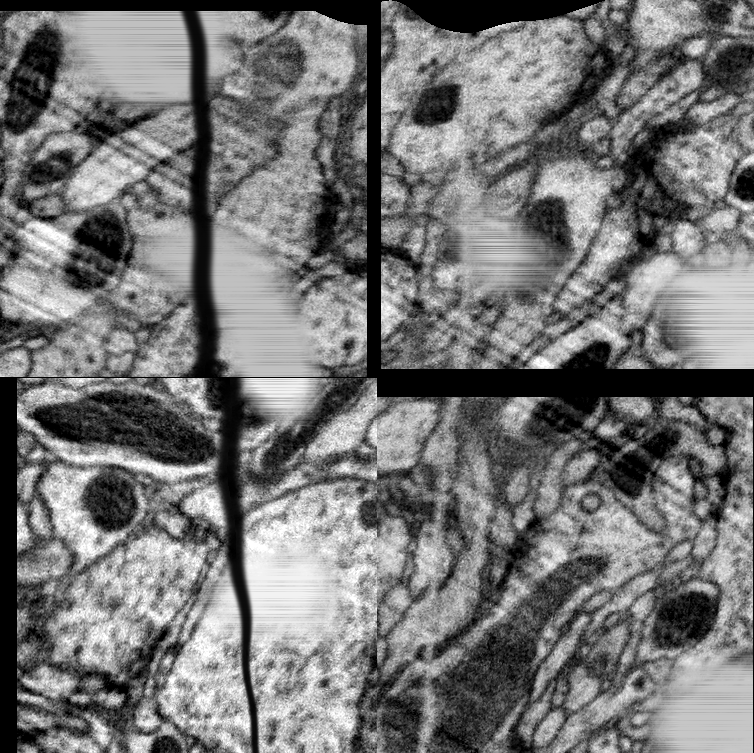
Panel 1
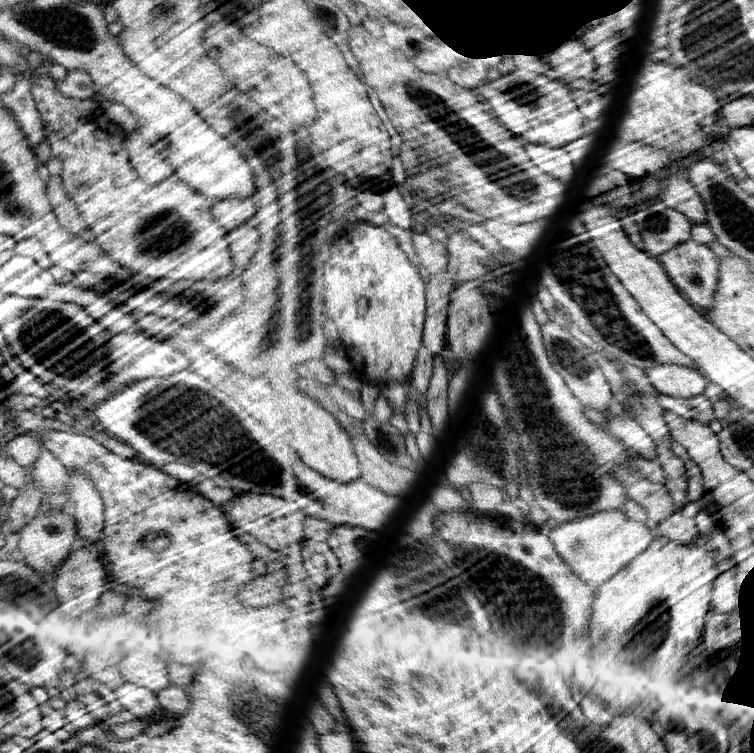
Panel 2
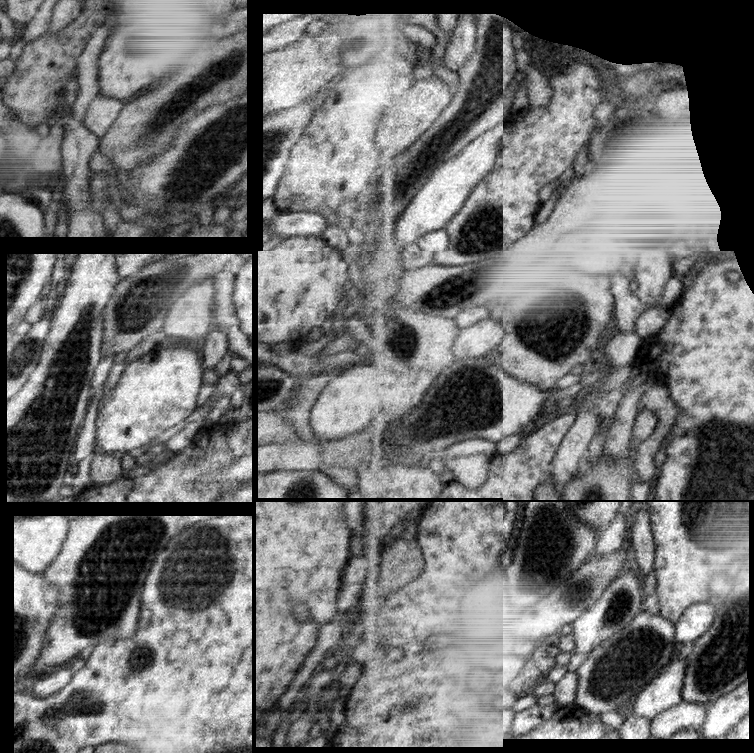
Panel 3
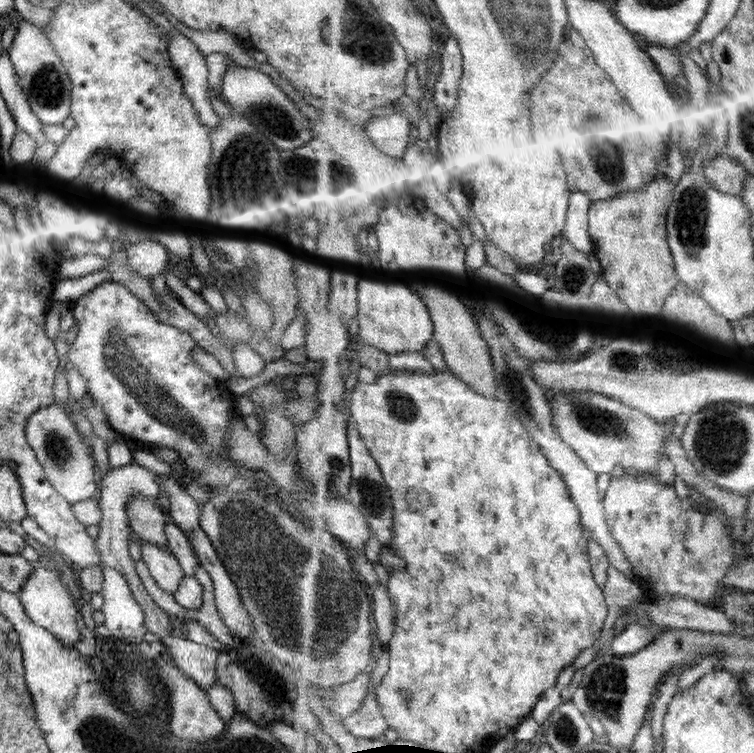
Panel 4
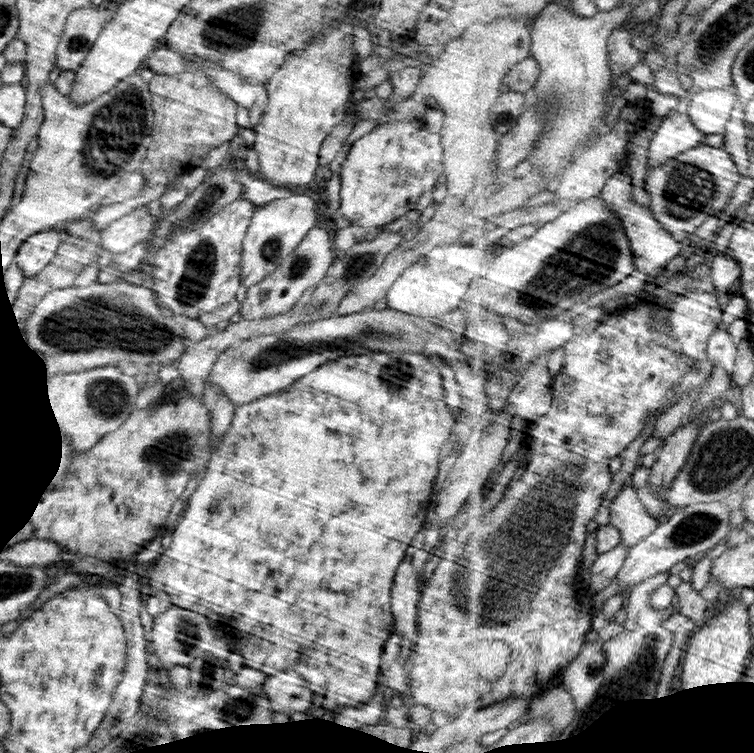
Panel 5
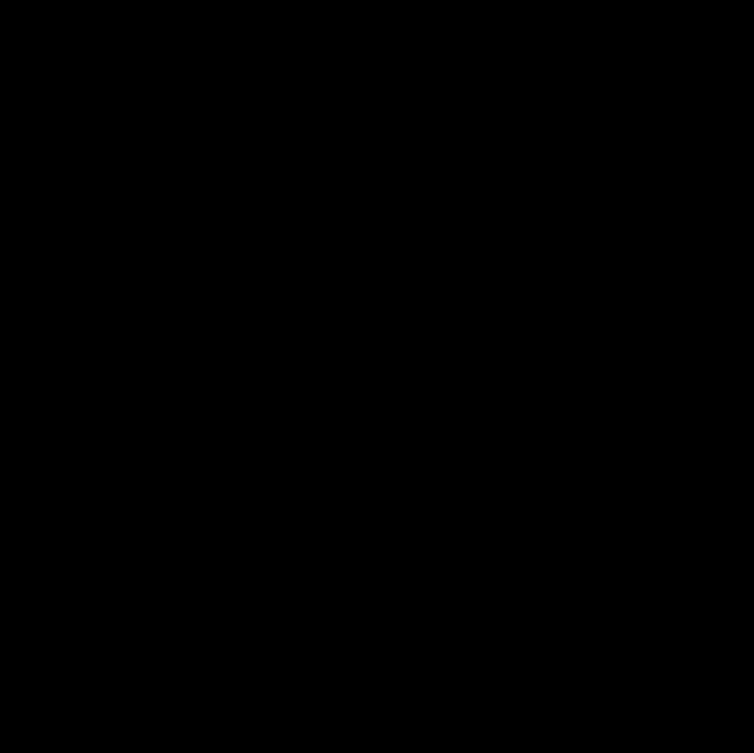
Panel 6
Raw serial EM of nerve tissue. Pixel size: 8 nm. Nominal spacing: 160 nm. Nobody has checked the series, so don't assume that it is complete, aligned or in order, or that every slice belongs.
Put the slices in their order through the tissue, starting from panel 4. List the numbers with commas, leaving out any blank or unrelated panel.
4, 1, 5, 2, 3

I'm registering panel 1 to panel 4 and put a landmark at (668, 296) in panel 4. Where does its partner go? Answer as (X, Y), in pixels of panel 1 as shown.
(115, 305)

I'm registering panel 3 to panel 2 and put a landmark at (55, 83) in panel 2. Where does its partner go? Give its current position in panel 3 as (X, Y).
(564, 103)

